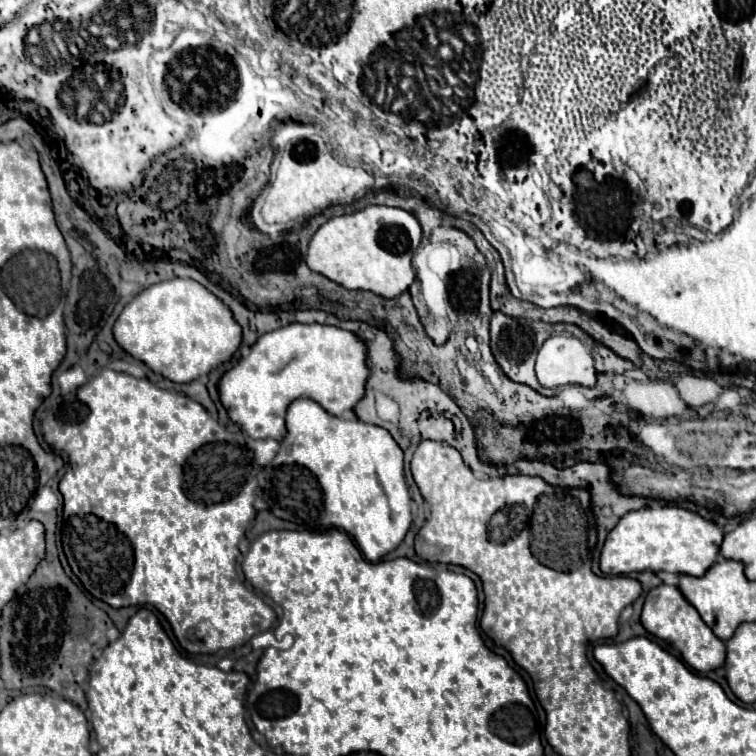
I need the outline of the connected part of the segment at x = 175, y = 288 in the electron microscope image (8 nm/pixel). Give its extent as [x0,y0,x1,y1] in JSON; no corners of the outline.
[112,277,240,383]

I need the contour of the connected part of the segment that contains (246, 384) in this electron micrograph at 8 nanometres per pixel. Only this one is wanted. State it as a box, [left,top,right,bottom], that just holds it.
[218,323,366,441]

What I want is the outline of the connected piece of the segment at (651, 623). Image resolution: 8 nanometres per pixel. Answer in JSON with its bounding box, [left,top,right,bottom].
[640,585,726,673]

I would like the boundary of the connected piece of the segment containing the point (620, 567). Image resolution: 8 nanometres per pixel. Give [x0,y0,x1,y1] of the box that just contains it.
[600,507,722,577]

